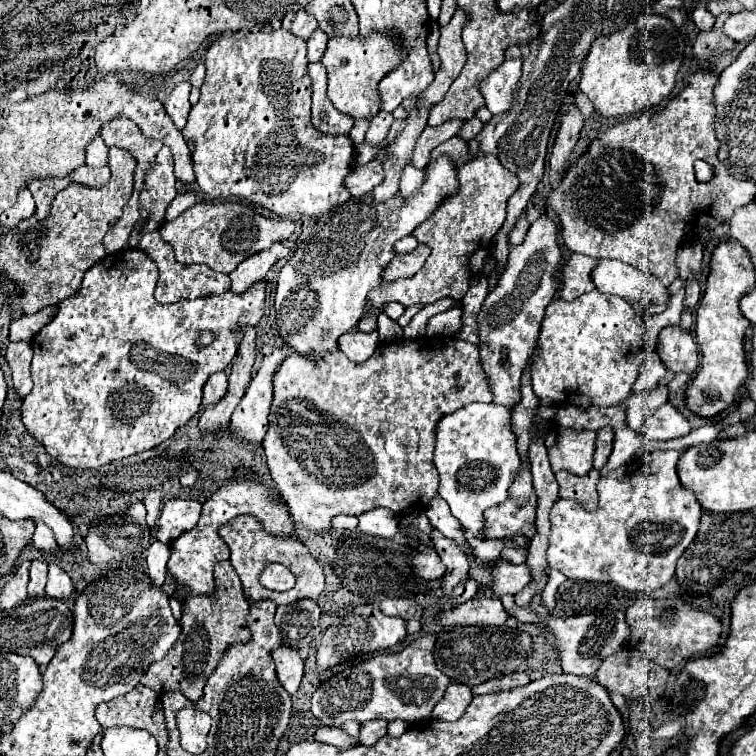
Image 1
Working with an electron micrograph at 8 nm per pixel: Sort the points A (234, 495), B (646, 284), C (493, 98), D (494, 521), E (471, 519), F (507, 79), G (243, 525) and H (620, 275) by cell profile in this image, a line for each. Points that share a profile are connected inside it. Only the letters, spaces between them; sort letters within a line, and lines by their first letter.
A
B H
C F
D
E
G

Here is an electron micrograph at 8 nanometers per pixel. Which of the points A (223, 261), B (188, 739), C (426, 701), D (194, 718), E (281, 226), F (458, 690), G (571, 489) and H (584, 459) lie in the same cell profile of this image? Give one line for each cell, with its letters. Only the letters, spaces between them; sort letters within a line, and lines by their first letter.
A E
B D
C
F
G
H

